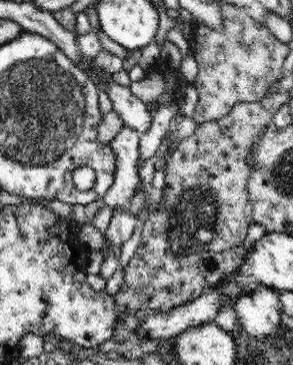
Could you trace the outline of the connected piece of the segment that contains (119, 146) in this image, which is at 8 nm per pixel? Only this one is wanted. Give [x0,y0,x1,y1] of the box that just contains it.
[102,126,144,214]

